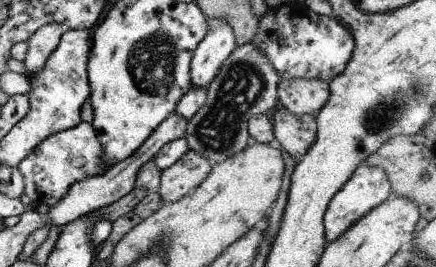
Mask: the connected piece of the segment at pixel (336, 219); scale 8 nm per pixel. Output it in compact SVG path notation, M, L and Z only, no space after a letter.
M361 162L353 175L345 182L345 185L342 185L341 189L331 198L324 212L326 245L339 236L343 236L353 223L385 201L391 192L392 187L385 170L382 167L370 166Z

